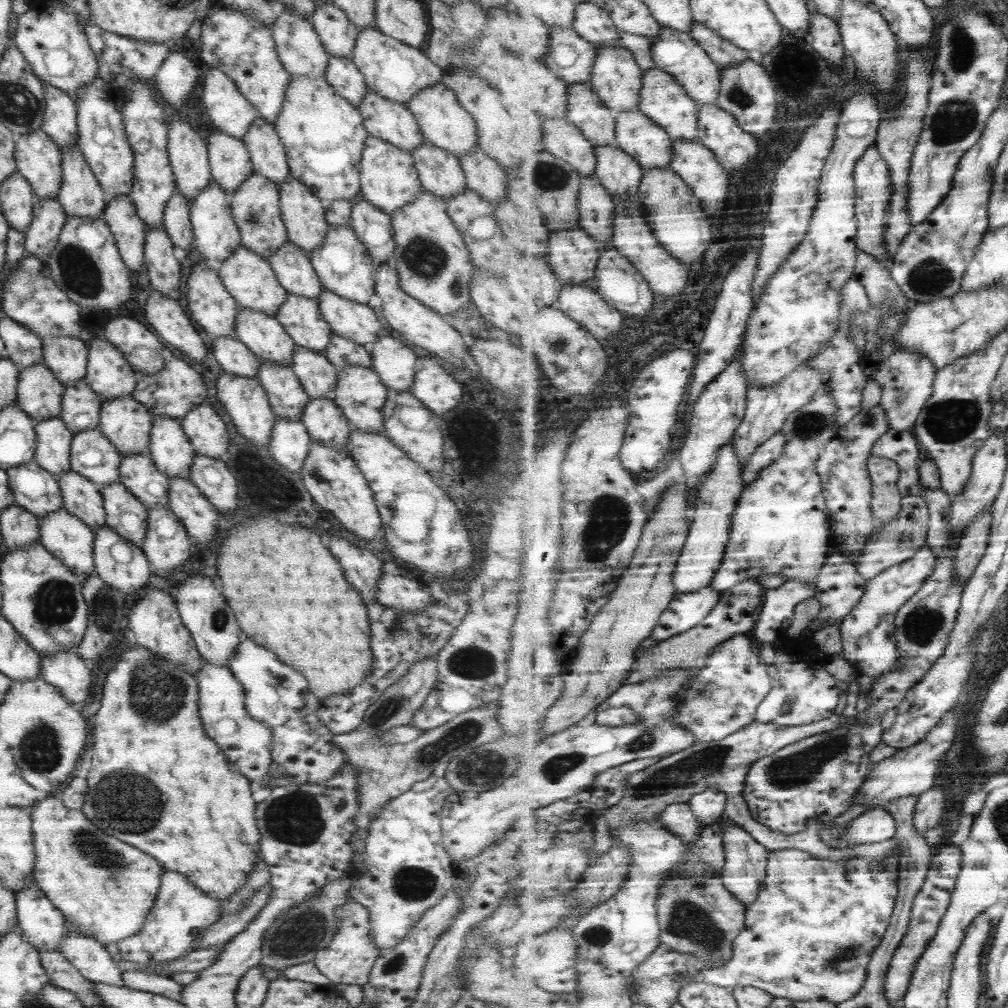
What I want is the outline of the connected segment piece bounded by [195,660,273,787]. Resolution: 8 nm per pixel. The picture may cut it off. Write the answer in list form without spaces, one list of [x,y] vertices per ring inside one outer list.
[[[203,660],[203,667],[196,675],[200,708],[200,718],[204,722],[206,734],[220,746],[222,754],[228,758],[228,762],[236,764],[238,770],[250,781],[261,784],[269,784],[271,774],[269,766],[272,763],[269,744],[271,741],[270,727],[259,720],[254,720],[245,708],[245,690],[238,679],[230,672],[227,666],[210,664]]]

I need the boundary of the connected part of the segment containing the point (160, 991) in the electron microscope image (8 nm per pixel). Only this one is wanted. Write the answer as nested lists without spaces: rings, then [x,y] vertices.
[[[142,970],[122,971],[121,973],[124,984],[130,988],[160,996],[164,995],[166,998],[179,1002],[181,1000],[183,986],[174,982],[170,976]]]

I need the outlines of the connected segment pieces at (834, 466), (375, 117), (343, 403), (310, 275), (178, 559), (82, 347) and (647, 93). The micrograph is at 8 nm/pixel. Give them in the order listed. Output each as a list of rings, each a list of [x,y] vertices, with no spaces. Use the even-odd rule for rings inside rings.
[[[882,404],[870,411],[862,410],[856,419],[841,428],[836,439],[829,442],[816,464],[815,470],[821,473],[825,486],[830,518],[839,522],[837,534],[841,536],[840,546],[848,550],[850,558],[863,555],[866,543],[878,524],[873,509],[874,482],[869,462],[878,440],[892,428],[886,410]]]
[[[368,89],[358,110],[370,136],[410,153],[422,145],[423,134],[406,105],[382,98],[375,90]]]
[[[346,367],[344,371],[338,371],[337,385],[332,393],[332,398],[334,405],[340,408],[352,429],[359,428],[362,432],[386,433],[381,410],[386,403],[388,390],[379,378],[371,367]]]
[[[287,240],[267,261],[280,286],[285,288],[287,293],[314,298],[319,302],[323,287],[308,253]]]
[[[166,506],[149,509],[147,531],[141,549],[151,562],[153,571],[170,580],[176,566],[190,558],[192,541],[179,516]]]
[[[46,337],[42,342],[42,360],[64,387],[86,377],[88,346],[80,338]]]
[[[661,68],[645,71],[645,87],[642,91],[641,111],[663,126],[673,140],[697,140],[701,128],[701,105],[689,95],[677,77]]]

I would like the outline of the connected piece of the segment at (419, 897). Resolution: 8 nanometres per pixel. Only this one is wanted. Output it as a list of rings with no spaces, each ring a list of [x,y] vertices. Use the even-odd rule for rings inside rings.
[[[416,784],[400,796],[389,800],[382,812],[376,814],[370,822],[368,835],[364,839],[365,862],[359,876],[350,887],[351,898],[365,906],[370,913],[370,930],[376,949],[379,952],[390,949],[400,943],[420,917],[442,900],[442,897],[454,886],[456,873],[451,858],[442,848],[440,814],[445,800],[455,790],[449,784]]]

